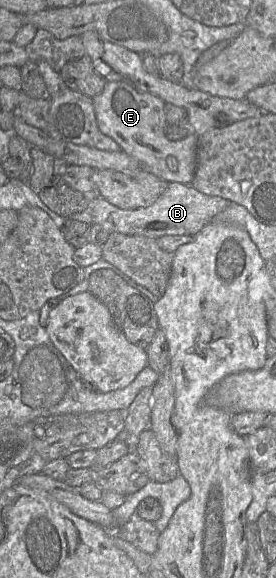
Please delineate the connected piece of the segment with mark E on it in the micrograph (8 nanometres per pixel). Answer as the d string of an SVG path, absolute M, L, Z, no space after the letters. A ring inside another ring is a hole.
M107 82L101 94L93 98L93 106L99 130L115 140L121 150L137 159L142 168L153 173L168 183L190 185L193 181L197 165L198 136L190 132L185 138L177 141L169 140L165 135L166 114L165 102L151 94L140 93L125 82Z

